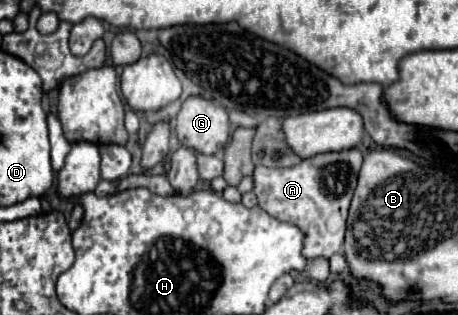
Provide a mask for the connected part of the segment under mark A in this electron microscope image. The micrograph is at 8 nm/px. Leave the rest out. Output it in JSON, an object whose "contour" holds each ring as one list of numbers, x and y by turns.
{"contour":[[355,147,337,153,321,153,285,169,255,167,253,193,259,199,259,207,271,217,295,225,305,233,301,251,305,259,329,259,331,255,341,251,347,211,357,185,361,161,363,155]]}

